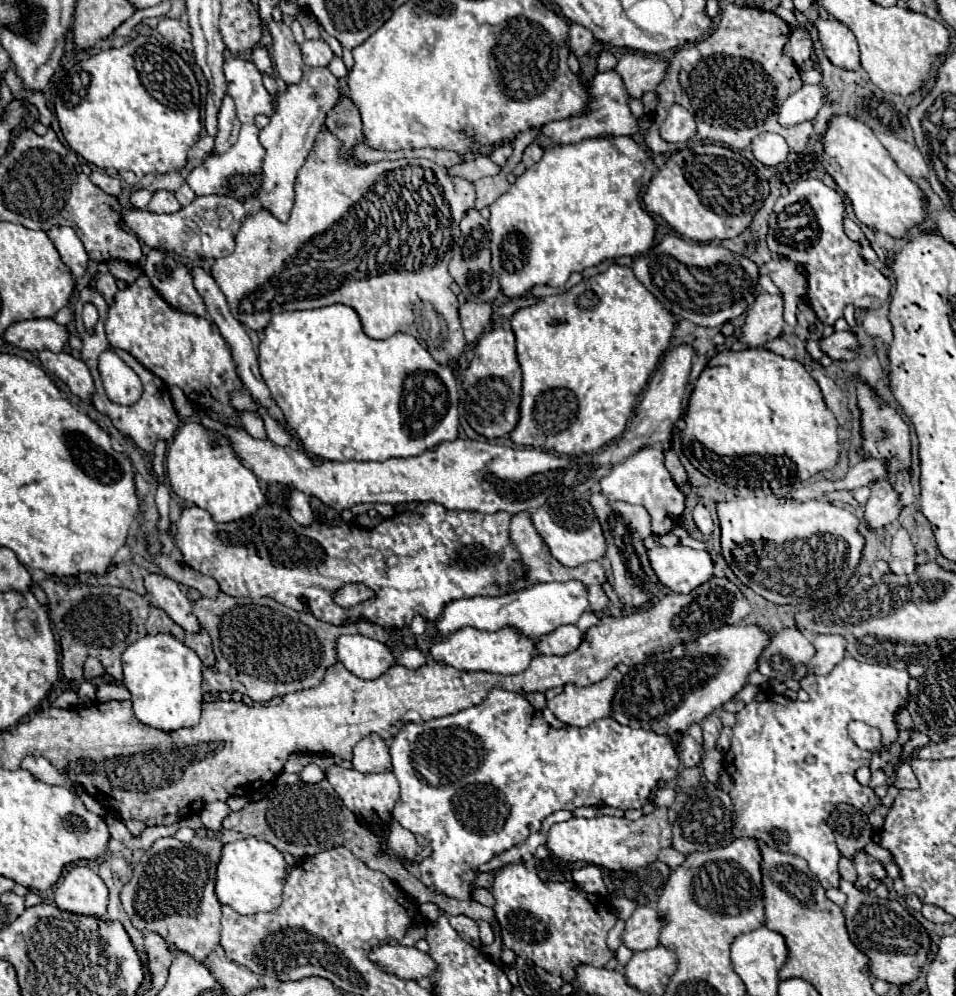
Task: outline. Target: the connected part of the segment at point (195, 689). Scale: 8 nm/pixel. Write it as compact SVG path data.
M169 633L145 635L137 643L123 651L123 675L125 685L131 691L135 717L163 731L175 731L181 727L193 727L201 715L201 669L203 663L193 649L177 641Z

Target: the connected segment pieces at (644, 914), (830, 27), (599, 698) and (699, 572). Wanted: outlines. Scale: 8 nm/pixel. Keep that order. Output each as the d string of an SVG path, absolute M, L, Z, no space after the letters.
M643 905L637 907L631 919L627 919L625 931L623 931L623 943L633 951L645 951L659 945L659 933L665 925L665 919L659 917L659 911L655 907Z
M821 19L817 21L817 31L823 51L833 65L851 71L861 69L857 41L845 23L837 19Z
M611 669L611 673L603 681L589 687L577 687L569 683L565 685L561 695L547 701L547 707L559 721L575 727L585 727L601 717L611 717L609 705L621 679L623 675L617 669Z
M679 543L675 547L659 545L647 553L659 581L675 593L691 593L713 577L709 551L697 551Z

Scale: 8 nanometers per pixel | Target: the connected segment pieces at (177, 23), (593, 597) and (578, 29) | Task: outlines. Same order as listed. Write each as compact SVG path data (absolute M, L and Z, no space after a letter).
M165 17L165 19L159 21L157 31L167 41L171 41L173 45L191 51L191 29L189 29L187 19L169 19L169 17Z
M591 585L589 587L589 603L591 603L589 611L593 611L593 613L599 613L599 611L603 611L607 607L609 599L607 599L605 591L599 585Z
M571 23L569 37L571 37L571 51L577 53L577 57L585 55L595 43L593 33L589 33L589 29L585 29L583 25L577 25L577 23Z

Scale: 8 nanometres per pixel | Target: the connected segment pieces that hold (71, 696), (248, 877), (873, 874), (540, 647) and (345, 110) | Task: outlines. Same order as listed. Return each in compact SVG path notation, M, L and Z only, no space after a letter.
M67 690L59 695L51 704L52 707L69 709L78 705L77 693L73 690Z
M247 837L223 847L223 857L217 865L217 887L215 893L223 905L231 905L241 915L253 915L261 911L273 911L281 905L283 885L287 877L287 863L283 853L271 843Z
M863 849L853 855L853 865L855 865L855 869L857 869L857 881L855 881L855 887L857 887L857 889L867 887L867 883L869 883L871 879L881 881L881 879L887 877L885 867L883 867L875 857L871 857L869 853L865 853Z
M575 625L557 627L553 633L537 639L537 651L543 655L567 655L579 647L583 635L585 633L579 631Z
M349 97L341 99L335 105L335 109L329 111L325 119L325 127L341 141L343 157L347 157L347 149L351 149L357 141L363 141L359 111Z

